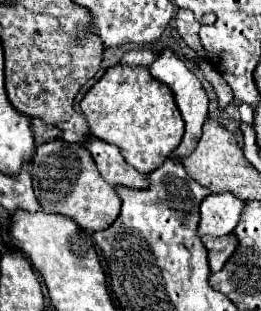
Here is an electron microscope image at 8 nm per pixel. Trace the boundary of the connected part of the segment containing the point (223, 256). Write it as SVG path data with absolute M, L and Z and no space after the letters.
M227 234L225 238L203 238L203 244L209 252L209 266L211 272L219 272L223 264L229 260L233 250L237 248L237 236Z

